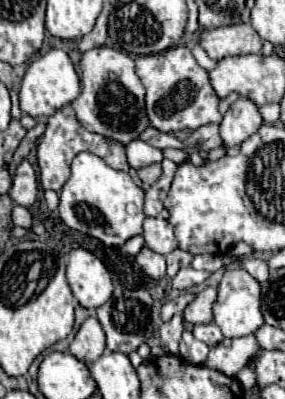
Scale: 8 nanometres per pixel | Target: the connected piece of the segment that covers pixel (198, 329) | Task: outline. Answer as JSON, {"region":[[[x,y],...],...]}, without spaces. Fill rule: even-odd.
{"region":[[[208,322],[208,324],[194,326],[192,334],[194,334],[198,340],[206,342],[208,346],[216,346],[216,342],[220,342],[220,340],[224,338],[224,336],[222,336],[222,332],[220,332],[220,328],[218,328],[214,322]]]}

